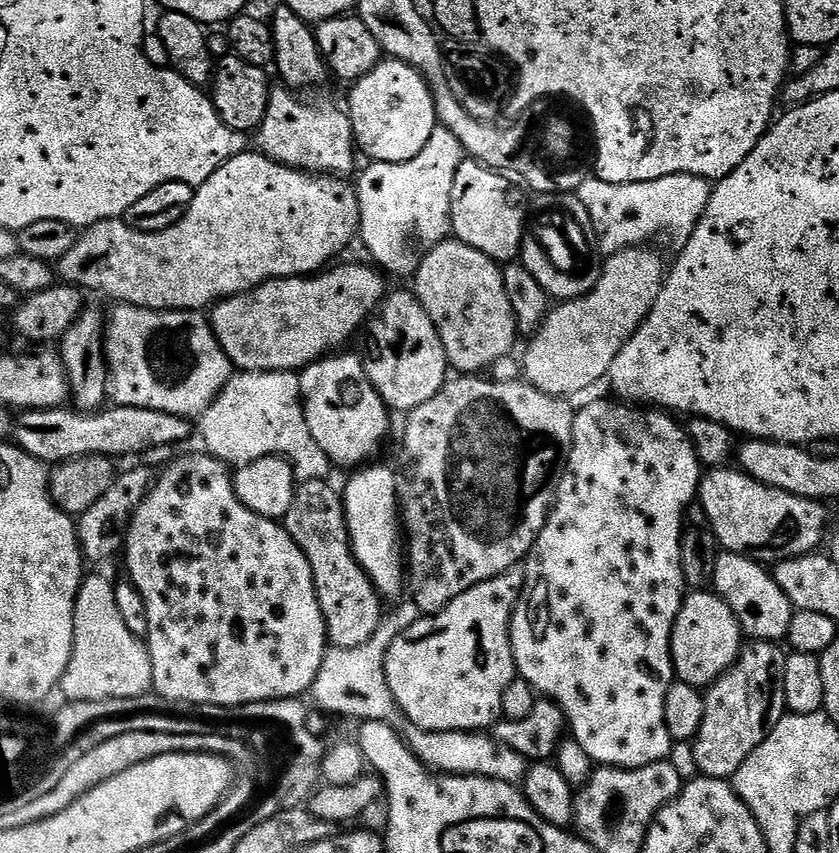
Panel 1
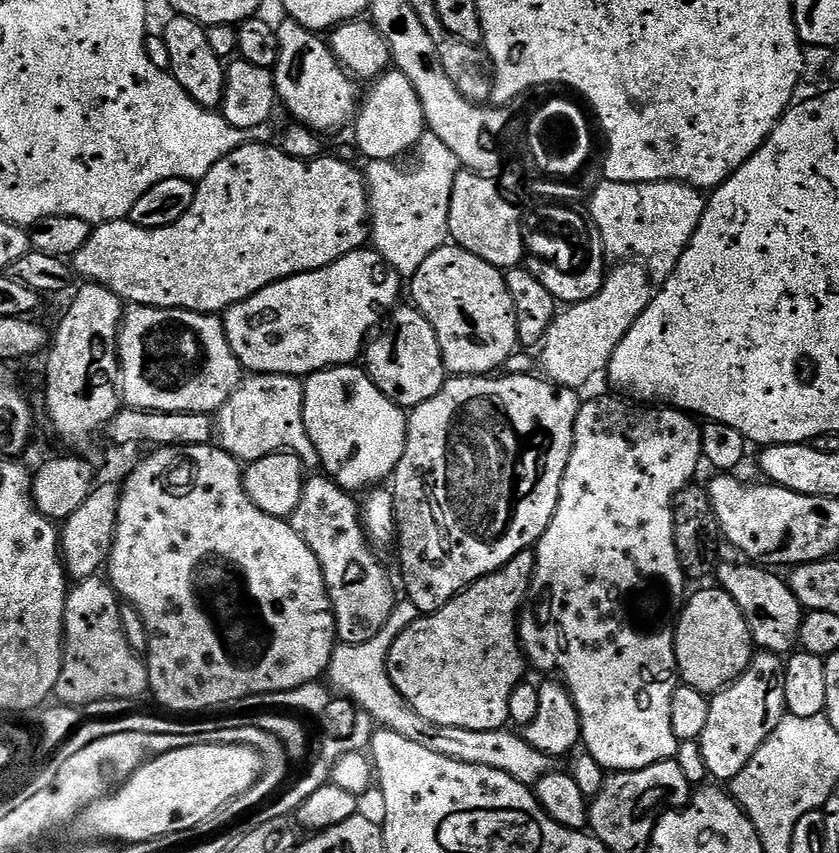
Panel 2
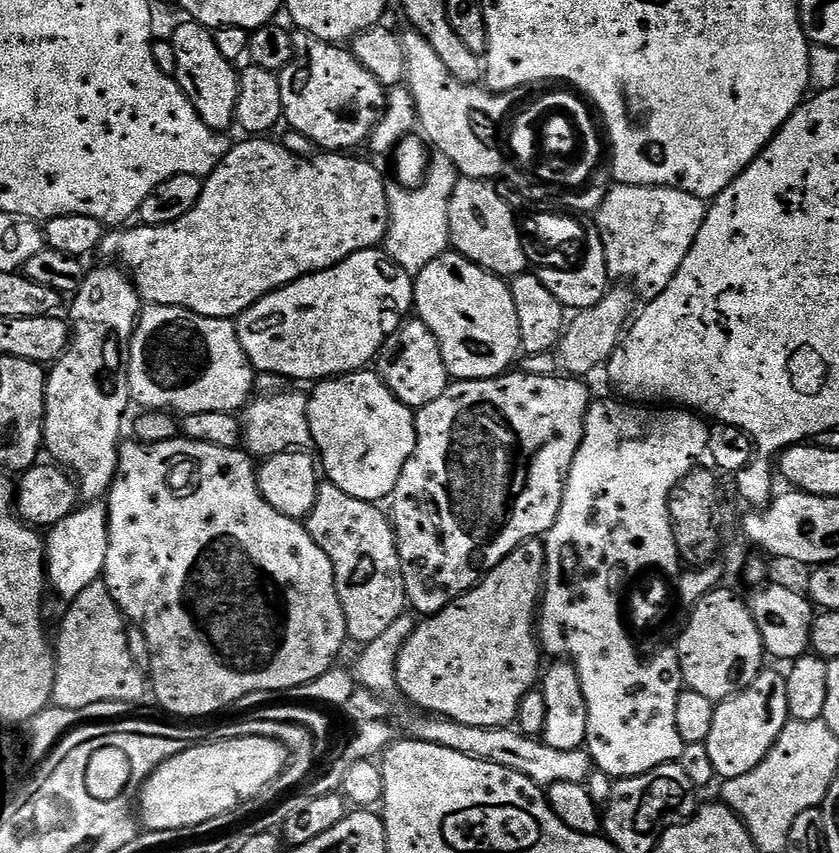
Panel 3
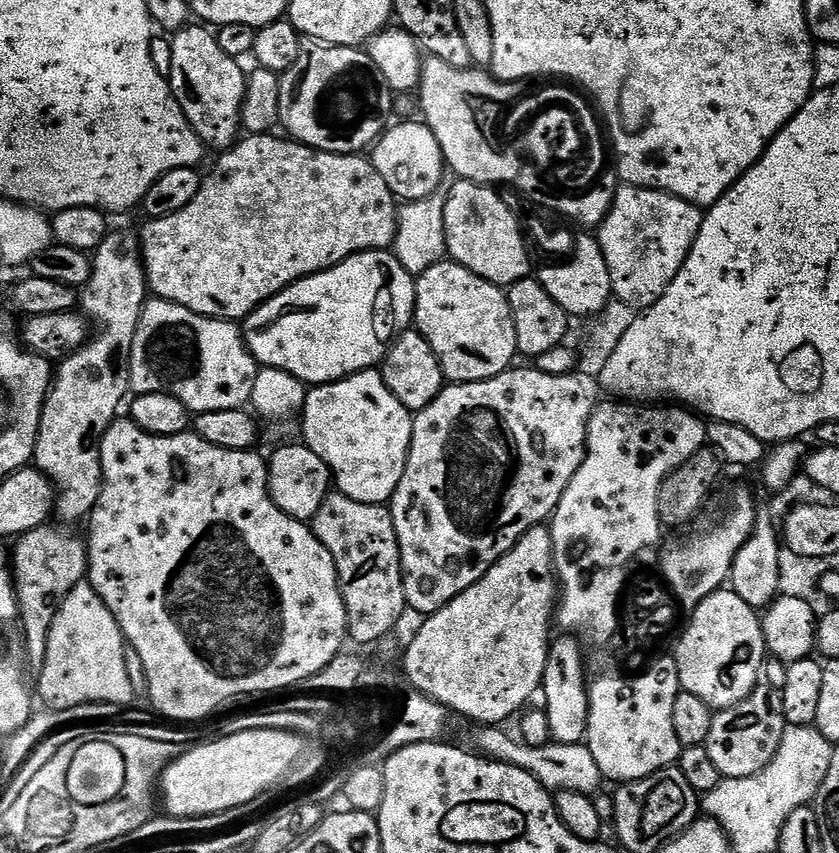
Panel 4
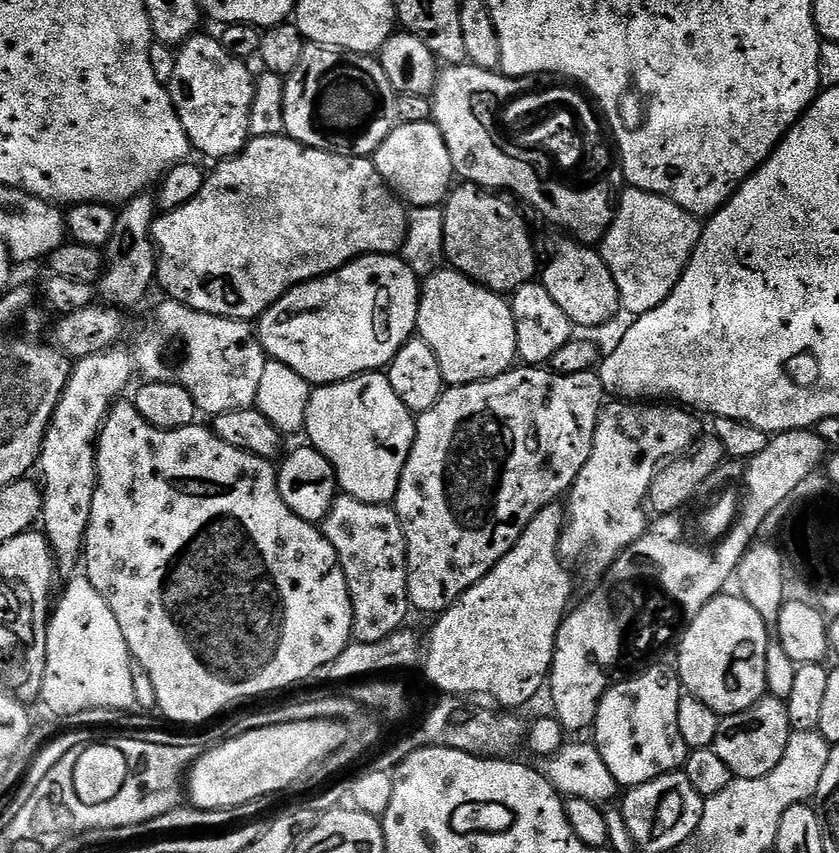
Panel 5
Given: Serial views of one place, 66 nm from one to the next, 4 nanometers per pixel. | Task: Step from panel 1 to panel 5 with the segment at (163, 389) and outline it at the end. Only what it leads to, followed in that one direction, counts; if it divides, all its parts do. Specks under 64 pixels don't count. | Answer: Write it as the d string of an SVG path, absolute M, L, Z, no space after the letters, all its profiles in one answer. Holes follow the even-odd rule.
M165 299L165 304L156 308L157 324L148 328L148 333L134 348L134 368L140 372L145 381L154 383L177 384L189 392L197 409L201 413L208 412L209 417L217 416L230 410L251 408L258 398L258 385L262 379L262 370L266 370L269 357L260 344L260 337L253 325L247 320L231 320L221 316L211 316L205 312L195 312L177 300Z

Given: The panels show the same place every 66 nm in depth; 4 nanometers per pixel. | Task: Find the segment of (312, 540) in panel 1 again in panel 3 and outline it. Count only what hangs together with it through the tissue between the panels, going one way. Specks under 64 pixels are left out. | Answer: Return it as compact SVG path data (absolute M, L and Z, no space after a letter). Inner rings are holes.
M321 483L312 513L306 517L310 538L326 550L326 558L334 566L334 586L338 590L338 602L342 602L342 614L346 614L348 640L357 640L360 646L374 642L374 638L405 615L409 607L404 579L400 573L400 559L396 545L396 533L383 507L366 502L362 498L350 498L346 490Z

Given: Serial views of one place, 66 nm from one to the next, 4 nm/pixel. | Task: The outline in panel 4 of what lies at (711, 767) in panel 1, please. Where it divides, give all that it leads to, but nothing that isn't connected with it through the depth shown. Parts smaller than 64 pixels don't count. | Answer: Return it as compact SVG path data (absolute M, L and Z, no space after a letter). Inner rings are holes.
M758 686L746 698L742 698L742 702L738 702L729 708L719 709L713 715L706 749L723 779L750 778L754 774L766 770L766 766L770 766L770 762L784 737L785 727L780 690L769 686Z

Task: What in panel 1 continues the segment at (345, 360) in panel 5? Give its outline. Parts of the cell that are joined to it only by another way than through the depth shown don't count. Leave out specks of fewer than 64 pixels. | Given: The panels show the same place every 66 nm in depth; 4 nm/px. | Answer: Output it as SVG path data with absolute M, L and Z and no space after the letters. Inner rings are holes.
M371 263L365 264L344 264L341 268L337 266L329 267L327 270L321 271L319 274L313 274L307 278L303 276L289 276L287 280L270 280L266 284L259 284L251 292L241 292L238 296L229 296L227 300L220 301L211 309L210 319L212 321L212 329L218 338L218 342L224 348L225 354L232 359L233 365L237 369L244 372L293 372L303 370L309 364L314 363L329 354L335 353L356 331L363 329L367 325L370 317L379 309L385 295L386 287L384 288L385 277Z

